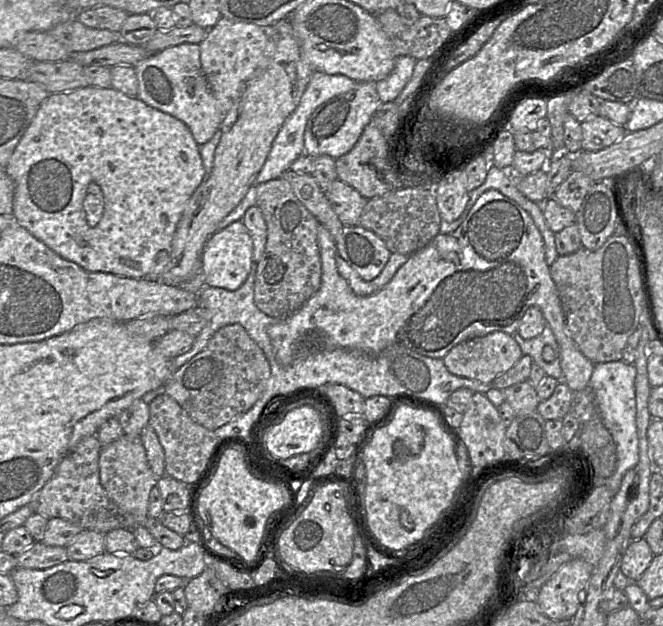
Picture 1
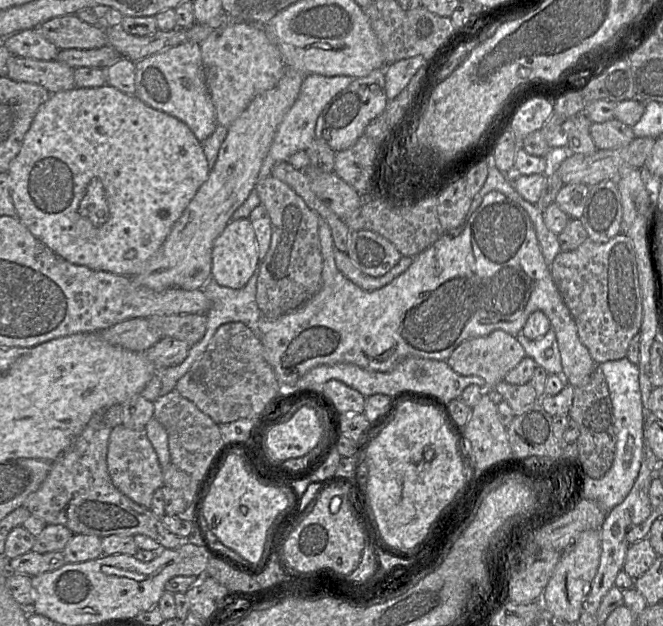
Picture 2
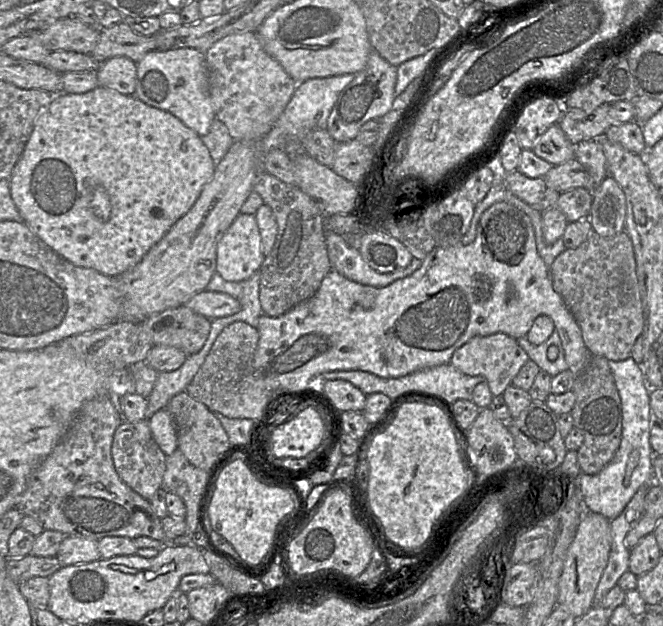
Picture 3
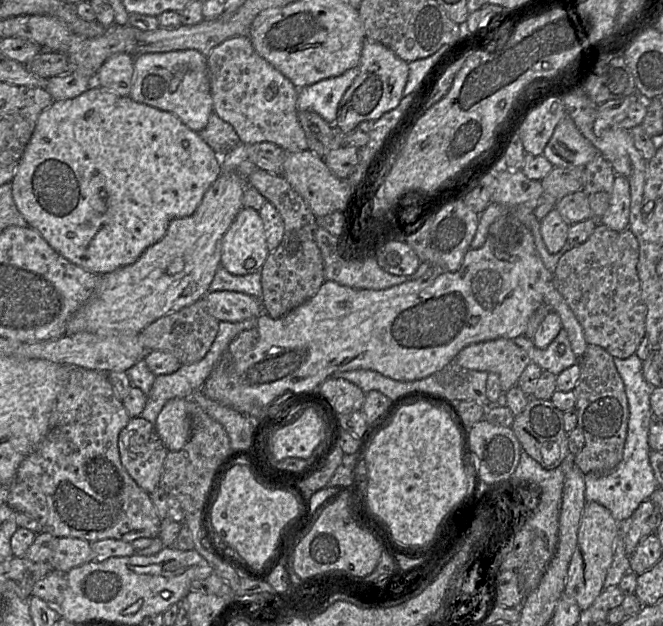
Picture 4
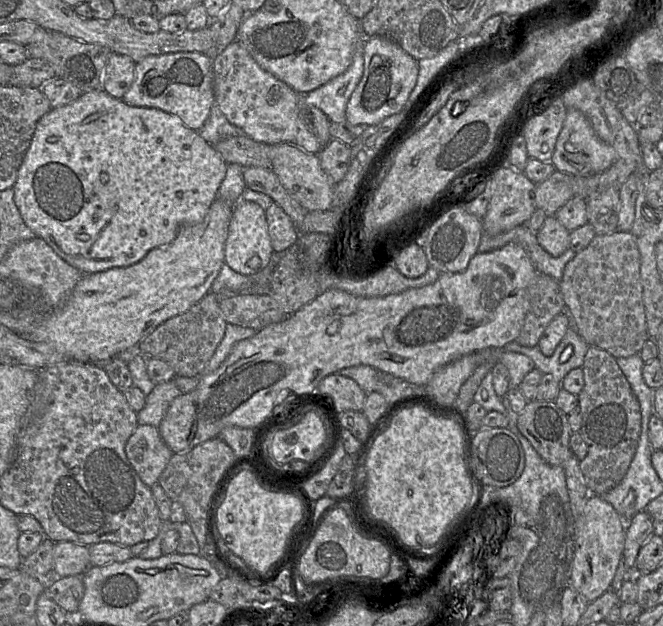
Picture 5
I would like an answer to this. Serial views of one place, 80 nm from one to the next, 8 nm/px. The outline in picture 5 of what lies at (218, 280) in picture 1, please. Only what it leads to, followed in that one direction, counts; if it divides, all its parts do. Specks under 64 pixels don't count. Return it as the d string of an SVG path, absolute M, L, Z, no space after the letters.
M240 199L234 206L224 246L224 262L235 272L254 275L264 269L273 254L265 210L255 202Z

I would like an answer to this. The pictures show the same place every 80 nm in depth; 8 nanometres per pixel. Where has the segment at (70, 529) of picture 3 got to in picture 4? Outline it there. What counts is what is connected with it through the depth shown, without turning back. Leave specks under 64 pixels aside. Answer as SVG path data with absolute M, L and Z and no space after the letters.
M85 368L70 369L69 381L60 391L50 414L47 434L19 465L7 505L35 519L42 532L56 538L78 538L88 542L116 539L131 543L138 538L158 537L161 520L150 495L128 474L119 456L118 437L130 418L107 374Z

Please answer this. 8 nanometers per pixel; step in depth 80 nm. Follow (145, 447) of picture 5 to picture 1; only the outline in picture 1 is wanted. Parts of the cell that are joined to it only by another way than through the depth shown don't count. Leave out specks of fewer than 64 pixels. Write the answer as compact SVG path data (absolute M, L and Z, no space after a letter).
M123 434L119 439L103 446L99 457L99 478L108 498L123 512L132 514L136 526L144 526L148 515L149 495L157 486L157 477L151 470L140 436Z

